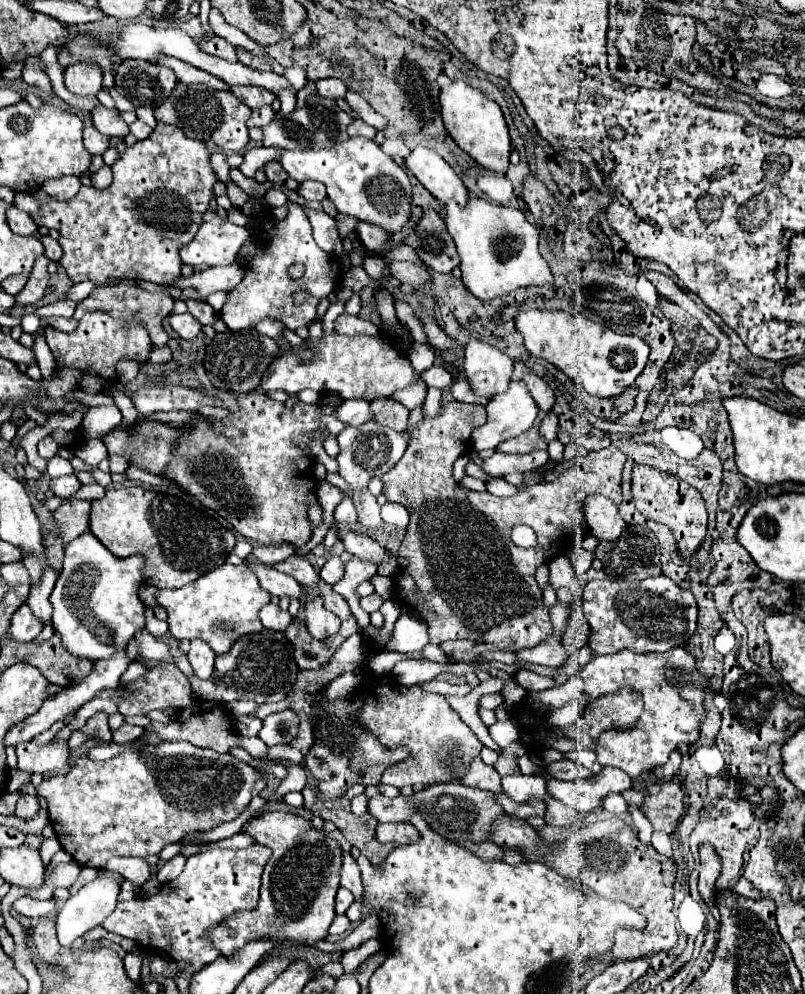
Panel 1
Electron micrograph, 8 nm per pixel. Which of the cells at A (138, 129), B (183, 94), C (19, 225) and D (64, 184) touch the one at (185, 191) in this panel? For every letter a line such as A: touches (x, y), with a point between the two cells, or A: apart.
A: touches (147, 137)
B: touches (182, 130)
C: touches (34, 220)
D: touches (58, 200)

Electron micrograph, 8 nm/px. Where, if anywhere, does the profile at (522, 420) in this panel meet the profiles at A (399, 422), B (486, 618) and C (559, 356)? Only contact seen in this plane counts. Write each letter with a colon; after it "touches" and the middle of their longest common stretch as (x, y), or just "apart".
A: apart
B: touches (478, 426)
C: apart

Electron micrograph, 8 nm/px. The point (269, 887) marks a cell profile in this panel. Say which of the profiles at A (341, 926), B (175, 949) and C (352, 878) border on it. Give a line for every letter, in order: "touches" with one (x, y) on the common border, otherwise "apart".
A: touches (330, 924)
B: touches (243, 909)
C: touches (340, 868)

